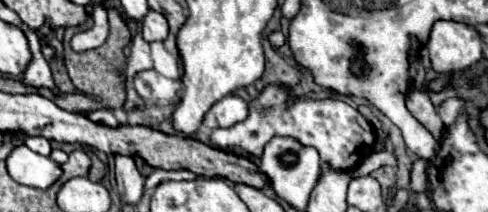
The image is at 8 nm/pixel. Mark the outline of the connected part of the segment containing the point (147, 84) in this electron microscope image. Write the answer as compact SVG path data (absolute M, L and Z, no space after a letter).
M144 70L144 72L136 74L134 88L144 100L148 100L148 98L174 100L180 94L182 84L180 84L180 80L166 78L162 74L158 74L156 70Z

